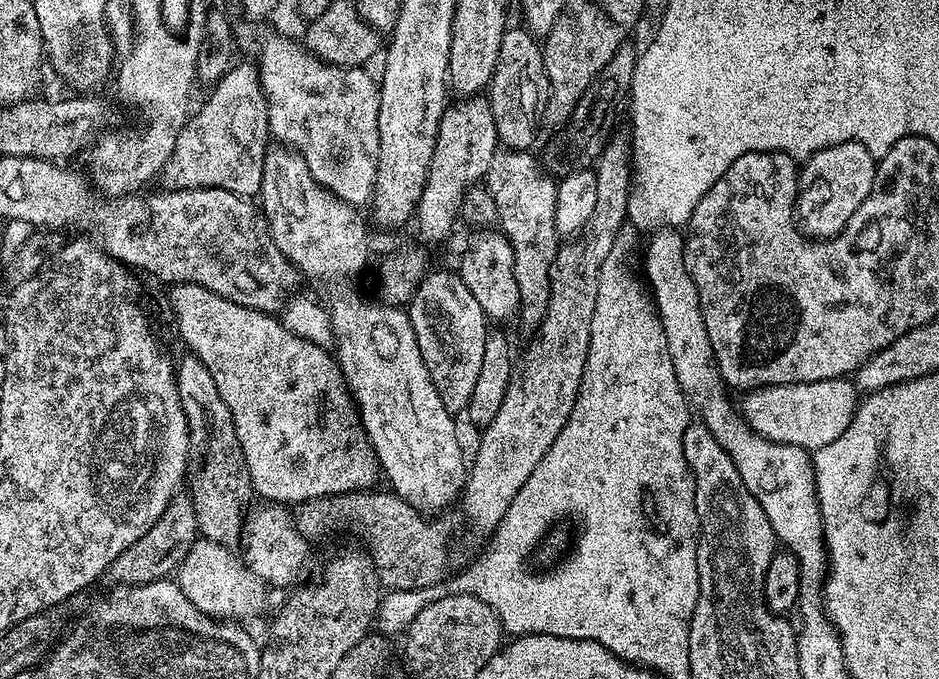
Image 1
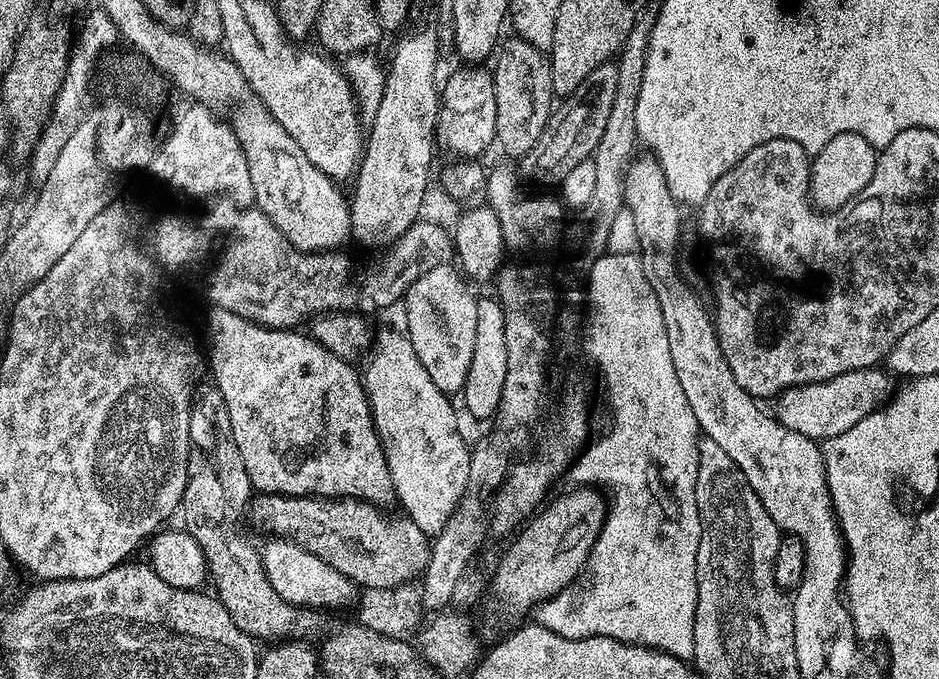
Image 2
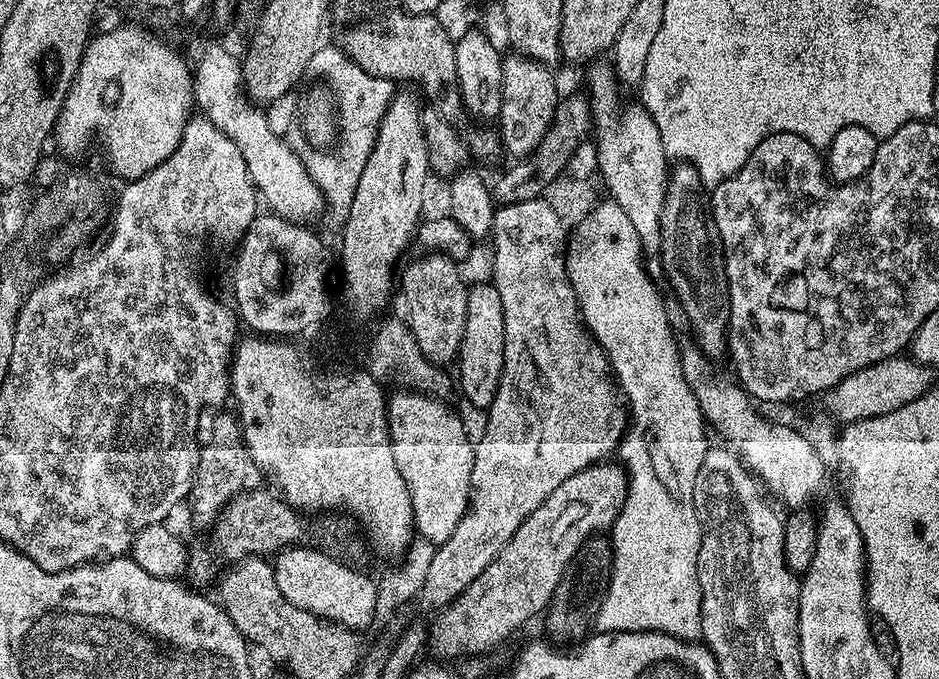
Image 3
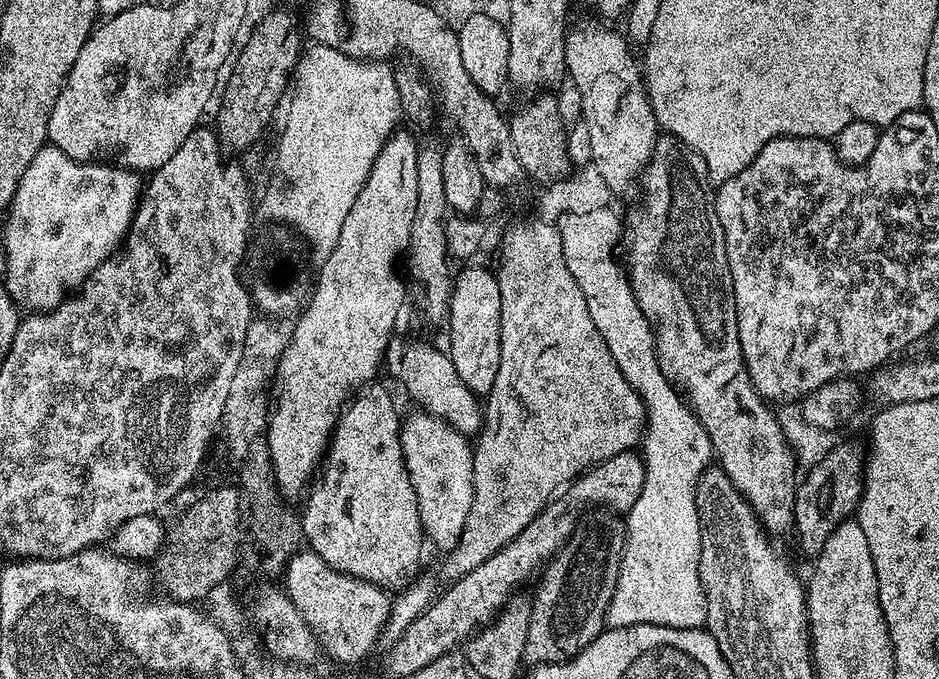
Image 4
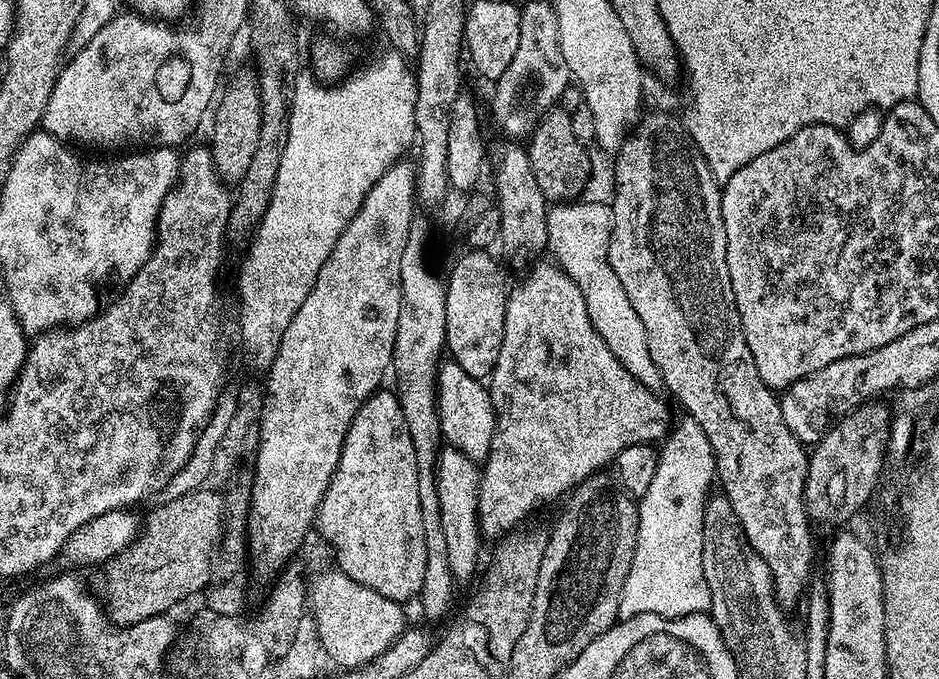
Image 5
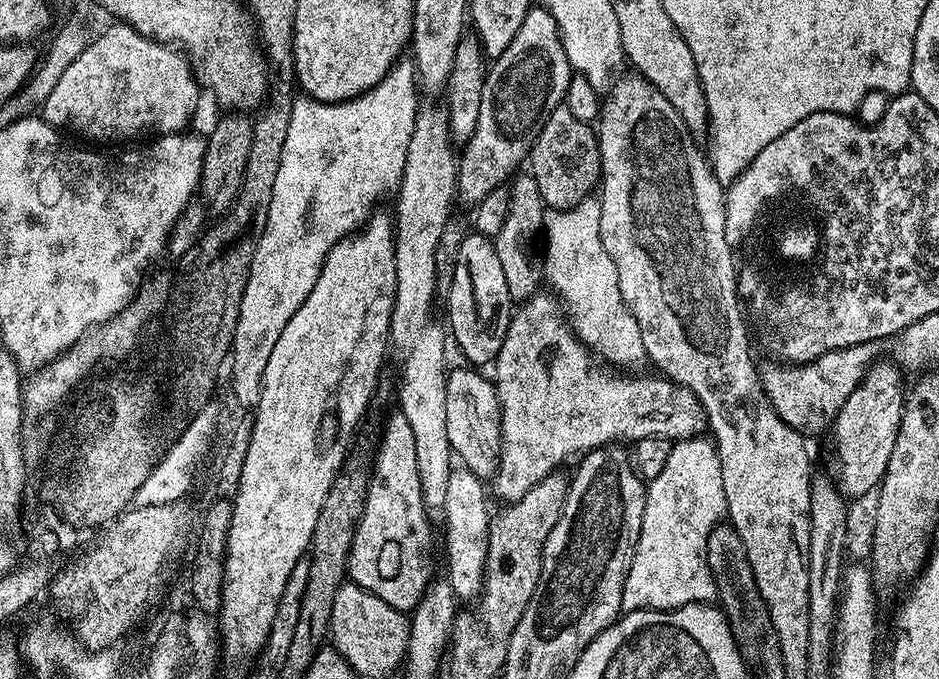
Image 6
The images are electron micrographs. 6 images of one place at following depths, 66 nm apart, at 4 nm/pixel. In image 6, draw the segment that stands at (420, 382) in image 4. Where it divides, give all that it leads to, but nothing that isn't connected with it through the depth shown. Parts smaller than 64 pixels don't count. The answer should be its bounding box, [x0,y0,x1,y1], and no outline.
[446,366,500,481]

